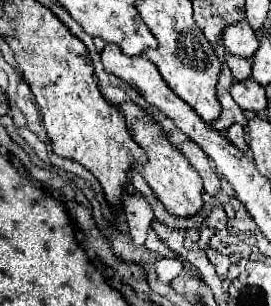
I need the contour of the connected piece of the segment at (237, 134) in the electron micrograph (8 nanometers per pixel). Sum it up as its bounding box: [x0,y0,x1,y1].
[227,124,249,152]

